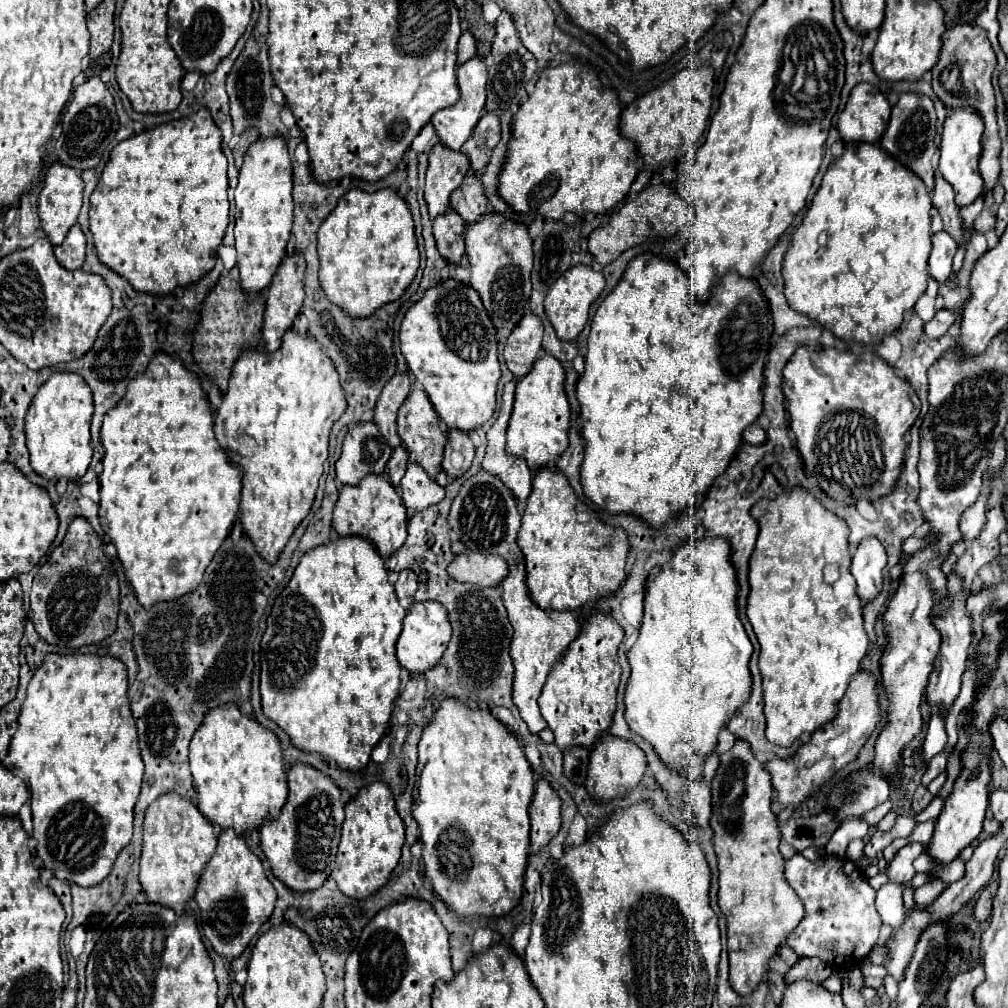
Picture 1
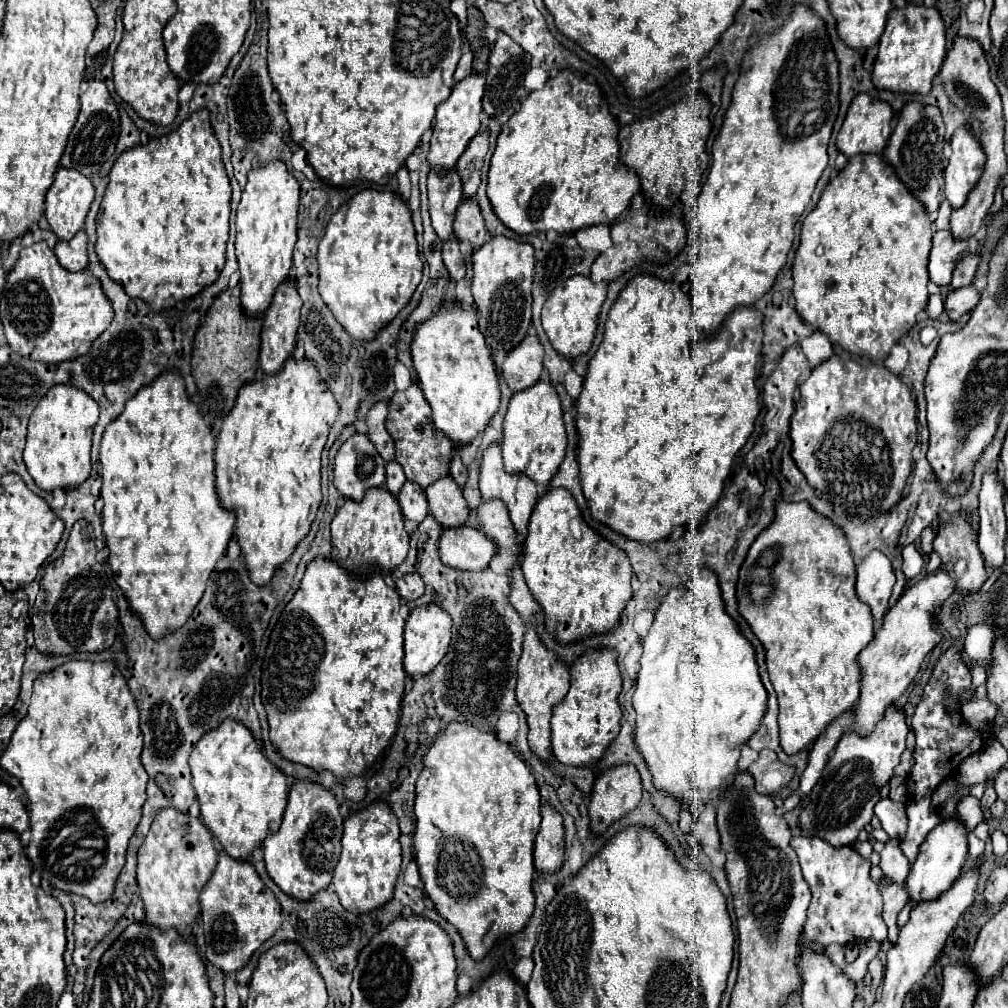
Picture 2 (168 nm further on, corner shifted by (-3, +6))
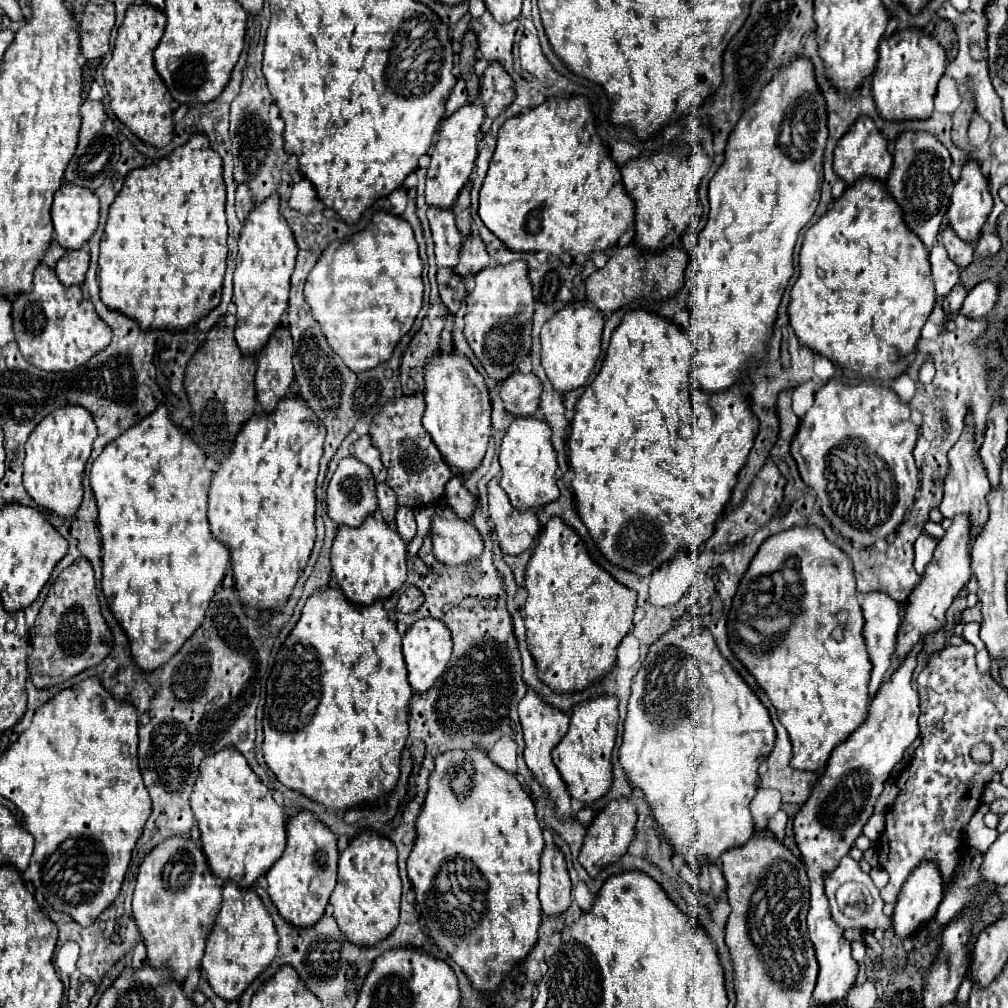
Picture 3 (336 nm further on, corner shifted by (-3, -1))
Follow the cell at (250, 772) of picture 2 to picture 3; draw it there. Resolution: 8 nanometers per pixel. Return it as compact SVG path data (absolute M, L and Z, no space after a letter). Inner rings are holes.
M225 747L223 751L203 759L197 783L191 793L191 809L201 831L201 849L211 873L223 881L237 883L241 889L253 887L255 881L265 875L265 871L281 857L285 849L285 813L235 747Z

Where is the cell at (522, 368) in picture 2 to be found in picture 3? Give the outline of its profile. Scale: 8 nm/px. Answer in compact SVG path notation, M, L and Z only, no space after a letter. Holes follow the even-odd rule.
M515 373L501 385L501 399L513 417L531 417L539 409L539 395L541 395L541 383L539 379L529 373Z

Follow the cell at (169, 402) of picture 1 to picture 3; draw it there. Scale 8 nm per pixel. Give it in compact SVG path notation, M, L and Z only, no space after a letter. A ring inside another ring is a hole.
M159 405L151 415L147 415L135 427L127 429L119 439L109 443L91 467L89 483L91 483L91 491L93 491L93 497L97 501L97 509L99 509L99 519L97 519L99 523L97 525L99 525L101 543L103 543L103 581L101 581L103 595L107 599L109 609L113 611L115 619L121 623L121 627L129 639L133 661L143 671L155 671L157 667L167 663L171 659L171 655L175 655L175 651L179 651L179 647L183 647L183 643L193 635L193 631L199 629L199 625L205 619L209 599L213 597L215 589L221 585L223 577L229 571L229 549L223 543L215 541L215 537L211 535L209 523L207 523L207 491L211 485L211 477L213 477L213 473L207 471L207 467L205 467L205 453L193 443L193 439L189 439L187 433L183 433L171 421L165 405Z

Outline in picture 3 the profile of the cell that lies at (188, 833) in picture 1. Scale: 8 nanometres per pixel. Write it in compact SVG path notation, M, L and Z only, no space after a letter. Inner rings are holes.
M171 837L171 839L163 841L161 845L157 845L143 859L143 863L139 867L135 895L133 895L133 919L143 937L143 943L147 947L149 965L155 969L169 967L173 977L177 979L177 983L183 983L187 979L189 971L201 969L205 941L207 941L207 935L211 933L211 927L215 927L219 903L221 903L219 881L209 871L201 847L197 849L197 843L191 837Z

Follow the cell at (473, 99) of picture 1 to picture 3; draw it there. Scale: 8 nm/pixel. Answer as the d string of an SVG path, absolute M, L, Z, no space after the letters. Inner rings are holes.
M479 103L463 105L451 117L443 119L439 129L439 141L431 153L431 167L427 169L425 199L429 207L451 209L459 191L467 185L477 159L477 137L479 137L479 127L483 119L485 119L485 111L483 111L483 105Z

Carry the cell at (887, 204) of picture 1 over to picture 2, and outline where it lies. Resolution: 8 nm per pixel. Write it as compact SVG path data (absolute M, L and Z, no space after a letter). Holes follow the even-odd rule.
M859 154L855 158L849 160L849 164L839 170L839 174L835 178L829 180L829 184L825 186L819 204L815 206L815 210L803 220L801 226L801 244L797 248L797 256L793 262L793 298L795 298L795 308L799 312L799 316L819 328L821 332L825 332L829 336L829 340L833 344L839 344L843 350L849 350L853 354L861 354L861 356L869 356L873 362L881 362L887 358L889 350L909 332L909 328L917 322L917 314L925 308L929 292L927 292L927 282L929 282L929 274L927 274L927 262L929 262L929 250L931 250L931 238L933 238L933 222L931 216L927 216L927 212L923 212L923 204L919 204L919 200L915 200L915 196L911 196L911 192L907 192L907 188L903 188L903 182L899 180L899 176L895 176L895 168L891 168L891 164L887 164L887 160L883 160L883 156L879 154Z

